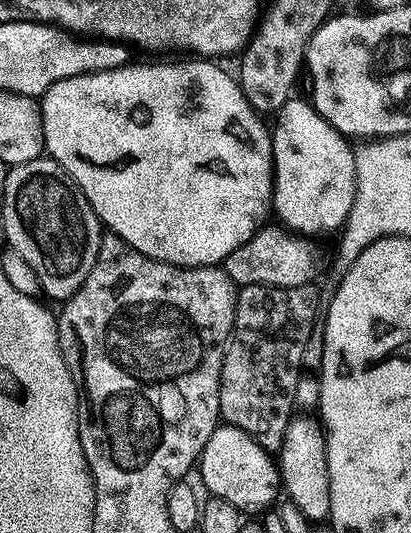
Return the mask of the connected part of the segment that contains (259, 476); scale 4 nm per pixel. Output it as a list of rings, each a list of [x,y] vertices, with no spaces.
[[[223,423],[214,429],[201,454],[201,468],[201,487],[206,487],[210,496],[224,498],[224,502],[232,502],[232,506],[247,514],[265,513],[273,505],[270,503],[277,498],[278,492],[280,496],[280,473],[275,457],[244,434],[244,430],[233,428],[231,424]]]

